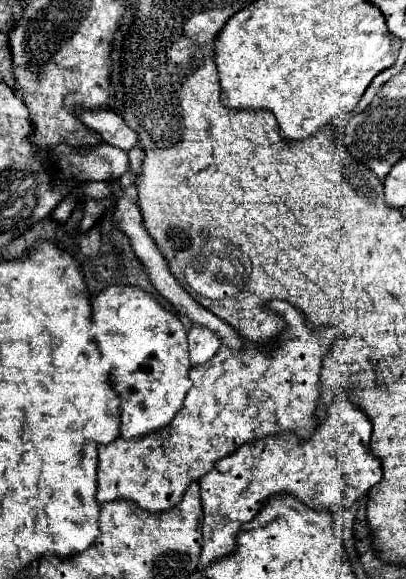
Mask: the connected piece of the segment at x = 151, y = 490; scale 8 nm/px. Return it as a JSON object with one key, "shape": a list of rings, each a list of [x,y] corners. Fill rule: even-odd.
{"shape":[[[271,301],[267,309],[275,311],[283,317],[285,329],[273,341],[273,345],[251,345],[243,343],[243,353],[231,353],[231,349],[219,349],[207,365],[199,365],[199,369],[191,367],[189,377],[193,381],[187,391],[183,409],[177,413],[175,421],[167,425],[167,429],[159,429],[159,433],[151,433],[151,437],[141,437],[135,441],[123,441],[117,437],[107,445],[99,445],[99,469],[97,469],[97,501],[107,503],[113,499],[131,499],[145,511],[167,511],[181,503],[191,481],[201,479],[201,475],[209,473],[217,459],[231,455],[239,445],[261,439],[267,435],[277,435],[285,431],[297,433],[301,439],[309,439],[317,429],[317,403],[323,395],[321,385],[321,369],[323,357],[327,355],[337,329],[335,327],[309,327],[301,309],[287,301]]]}

